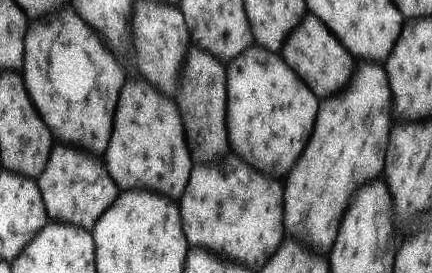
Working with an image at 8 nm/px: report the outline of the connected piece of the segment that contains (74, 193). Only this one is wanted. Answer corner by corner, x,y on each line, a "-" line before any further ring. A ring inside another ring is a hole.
55,141
52,145
46,167
38,177
37,184
50,220
60,219
58,222
84,227
86,231
92,231
98,217
116,201
120,193
120,187
108,175
103,157
60,141

